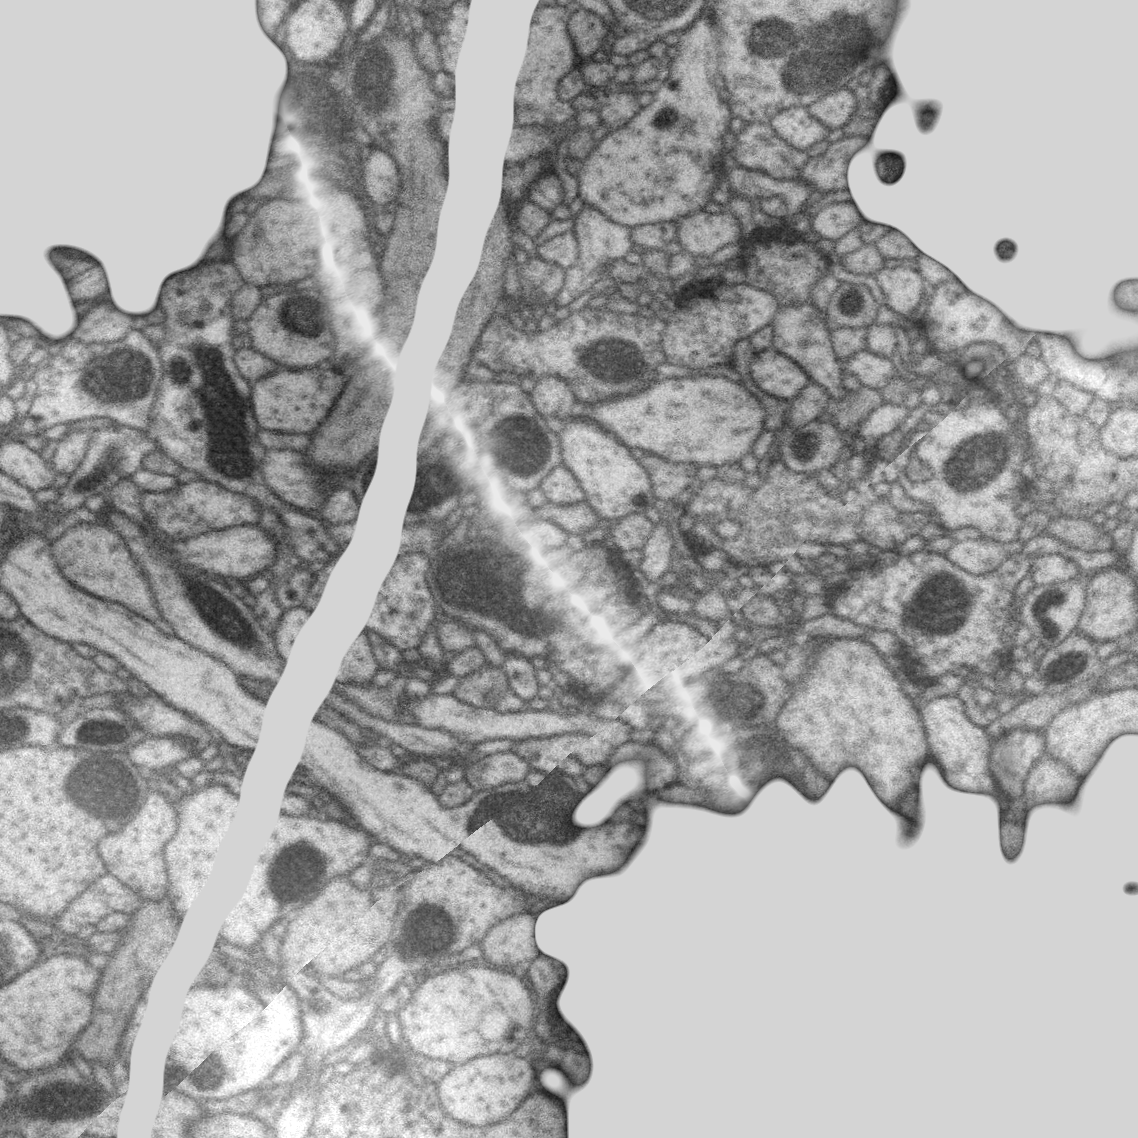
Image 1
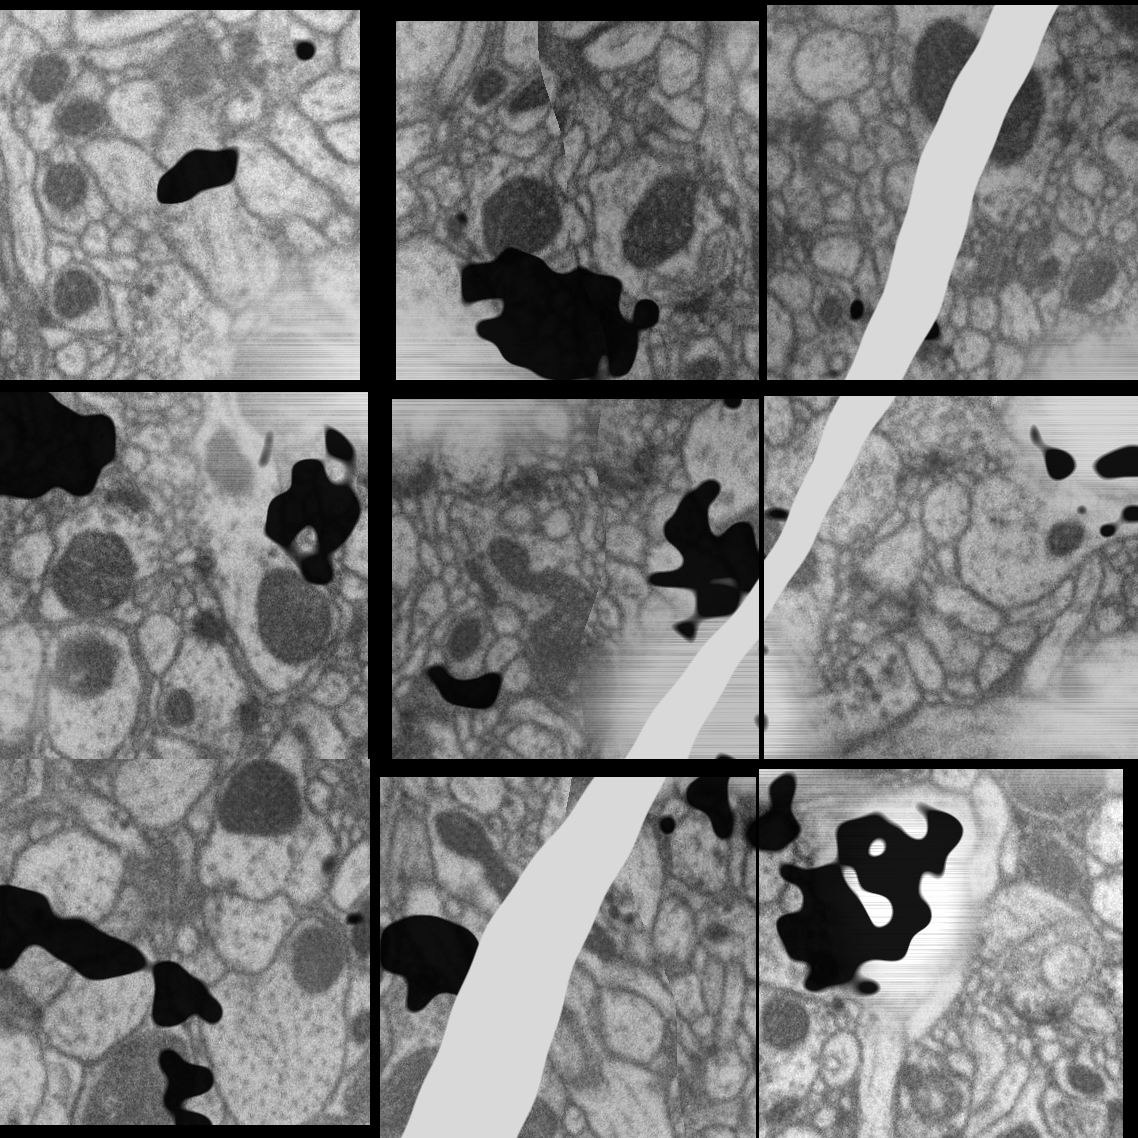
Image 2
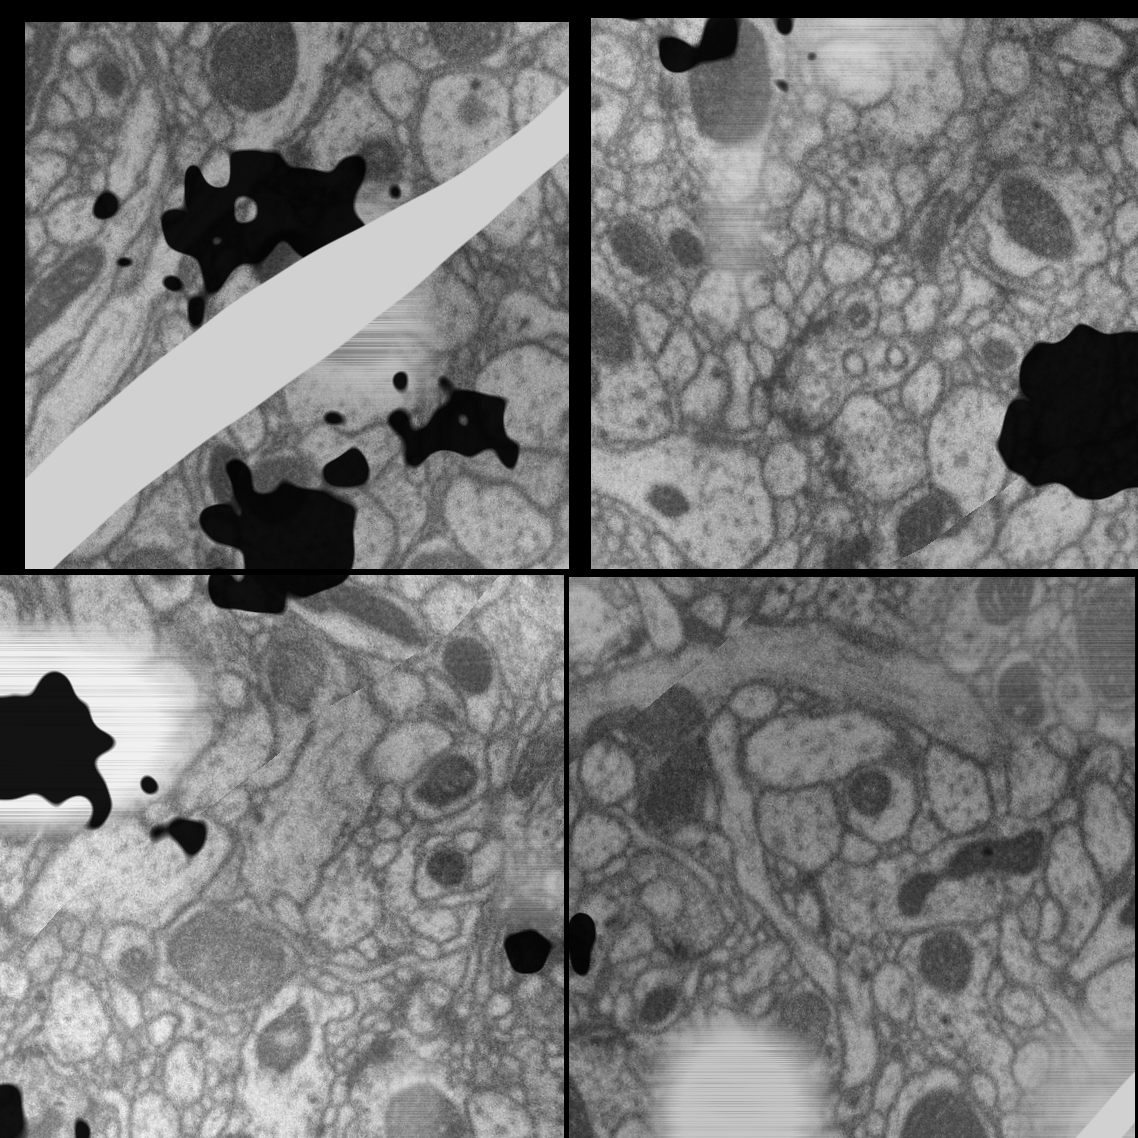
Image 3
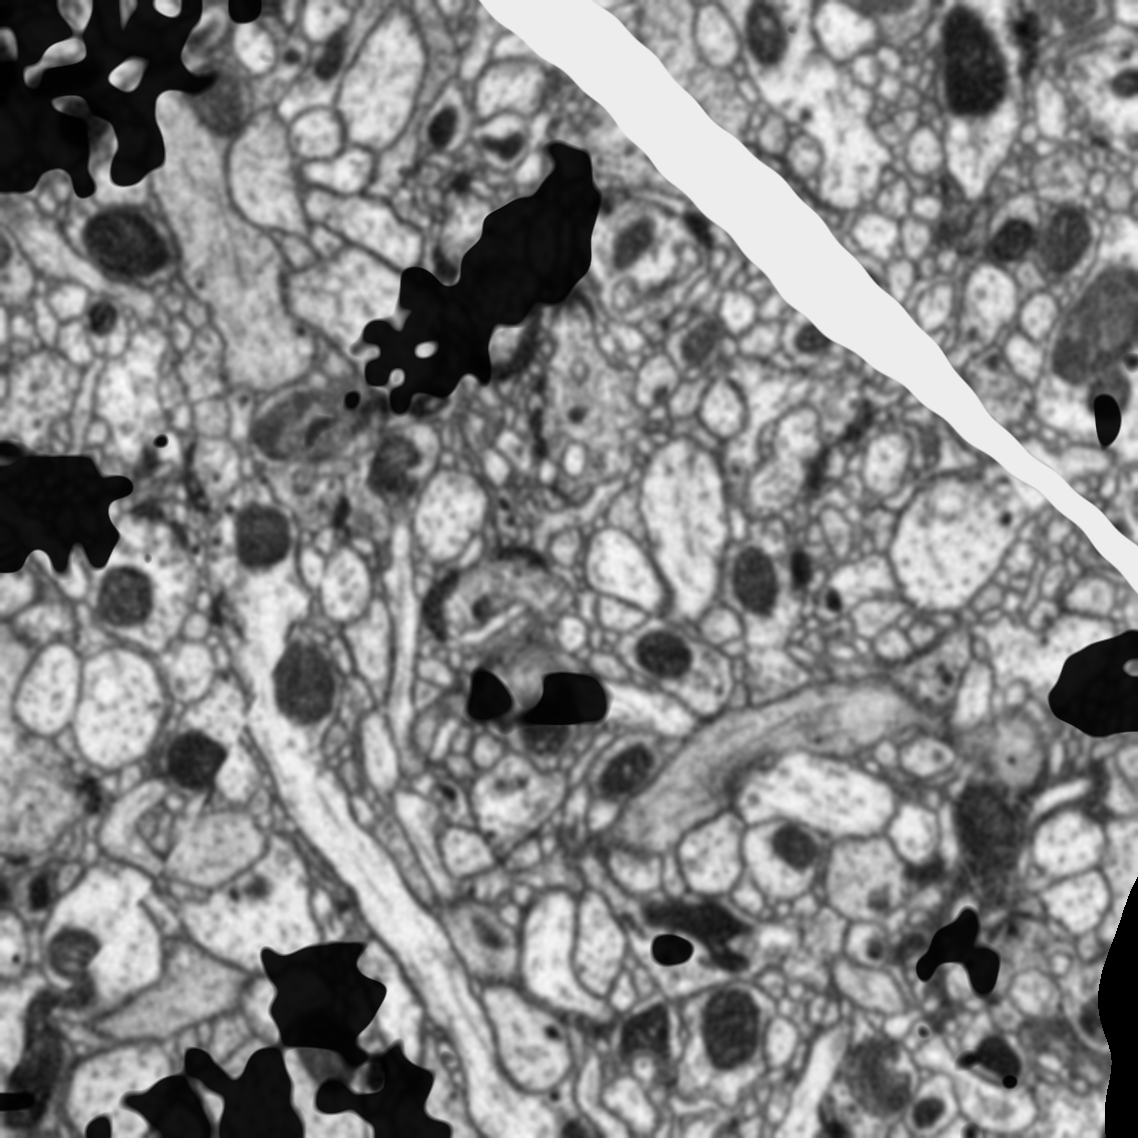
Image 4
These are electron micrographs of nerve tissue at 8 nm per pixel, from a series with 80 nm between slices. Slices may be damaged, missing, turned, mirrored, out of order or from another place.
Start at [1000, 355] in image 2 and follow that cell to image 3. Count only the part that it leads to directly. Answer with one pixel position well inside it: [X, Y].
[736, 352]

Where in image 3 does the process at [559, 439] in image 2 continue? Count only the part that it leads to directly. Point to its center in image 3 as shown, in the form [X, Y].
[8, 983]

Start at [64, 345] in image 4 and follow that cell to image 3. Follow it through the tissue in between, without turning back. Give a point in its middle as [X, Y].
[487, 857]

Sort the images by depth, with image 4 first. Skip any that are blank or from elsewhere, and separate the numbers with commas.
4, 1, 3, 2

